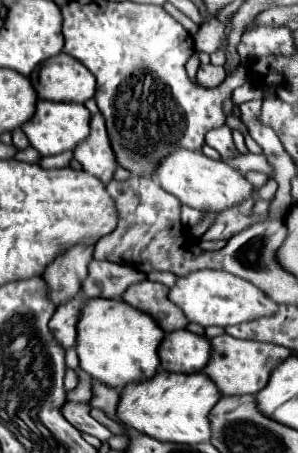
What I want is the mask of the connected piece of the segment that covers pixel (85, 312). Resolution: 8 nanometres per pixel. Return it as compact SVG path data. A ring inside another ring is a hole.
M86 299L80 309L76 329L80 369L110 387L122 389L128 383L150 379L160 367L158 345L164 331L158 327L158 323L154 323L154 319L150 319L150 315L130 307L122 299Z

